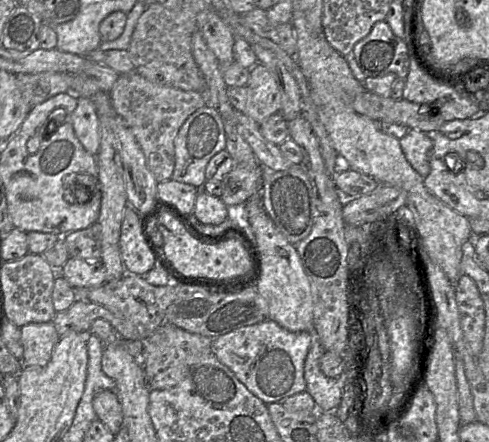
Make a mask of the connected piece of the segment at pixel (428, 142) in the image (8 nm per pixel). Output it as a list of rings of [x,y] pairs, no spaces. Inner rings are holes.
[[[409,129],[407,134],[399,140],[402,152],[412,168],[423,178],[430,171],[430,151],[433,146],[432,139],[424,132]]]

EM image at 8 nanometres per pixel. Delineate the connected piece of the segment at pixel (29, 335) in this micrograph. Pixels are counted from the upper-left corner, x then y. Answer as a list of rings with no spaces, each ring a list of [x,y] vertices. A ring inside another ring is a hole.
[[[29,323],[20,329],[23,346],[21,369],[45,366],[60,339],[53,323]]]

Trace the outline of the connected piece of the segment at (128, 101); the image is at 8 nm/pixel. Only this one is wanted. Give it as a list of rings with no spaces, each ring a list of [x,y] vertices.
[[[131,71],[119,74],[109,97],[116,114],[124,120],[141,147],[156,182],[171,180],[175,167],[174,139],[187,118],[207,105],[201,93],[156,84]]]

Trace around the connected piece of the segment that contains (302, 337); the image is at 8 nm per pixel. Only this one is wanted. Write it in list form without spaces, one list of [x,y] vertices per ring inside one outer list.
[[[266,319],[212,340],[212,353],[245,387],[266,405],[306,390],[304,362],[314,340],[313,331],[291,332]]]

